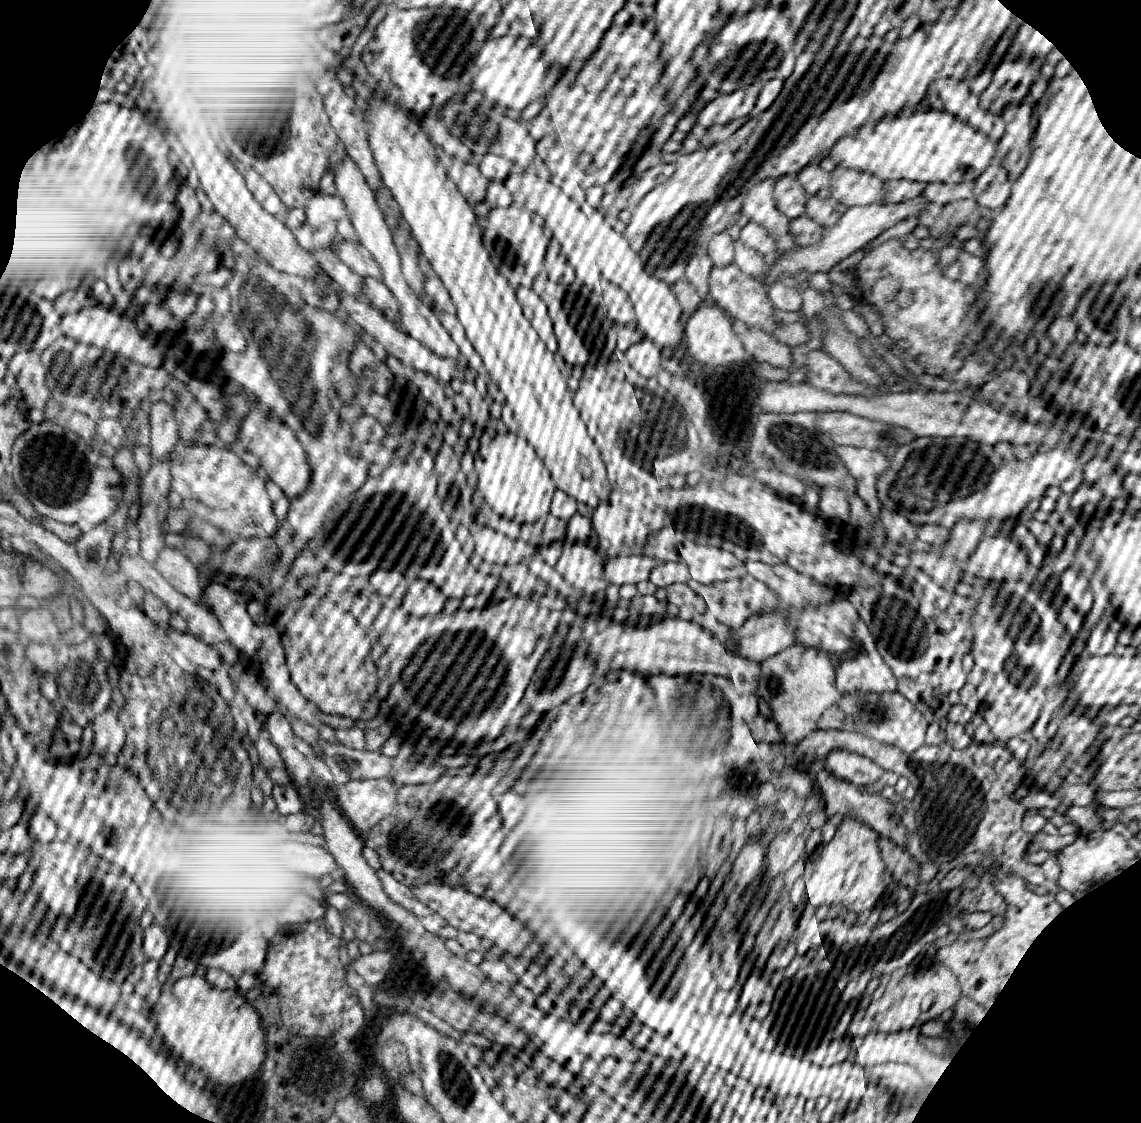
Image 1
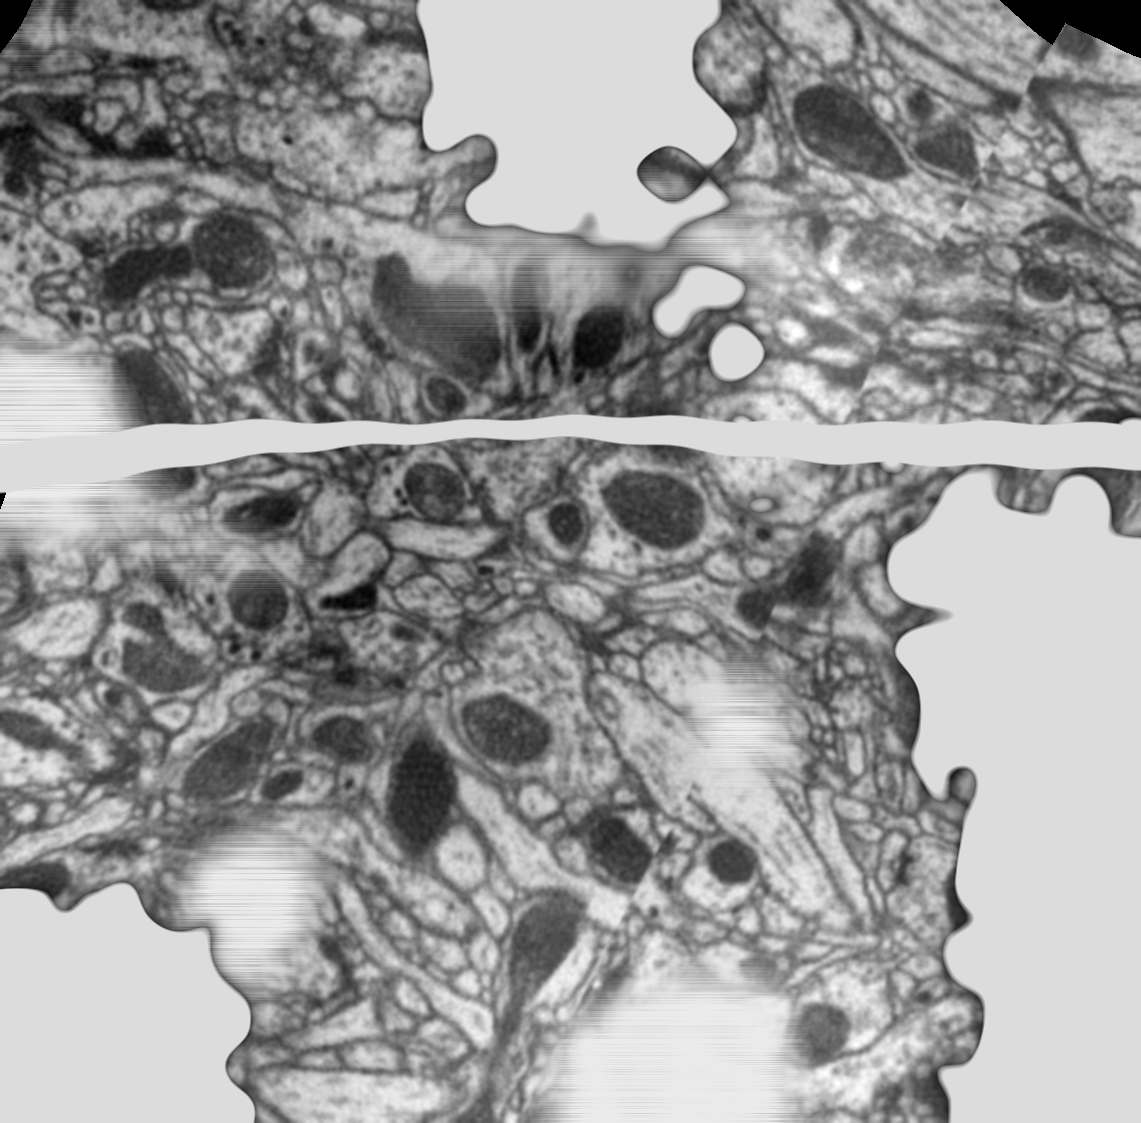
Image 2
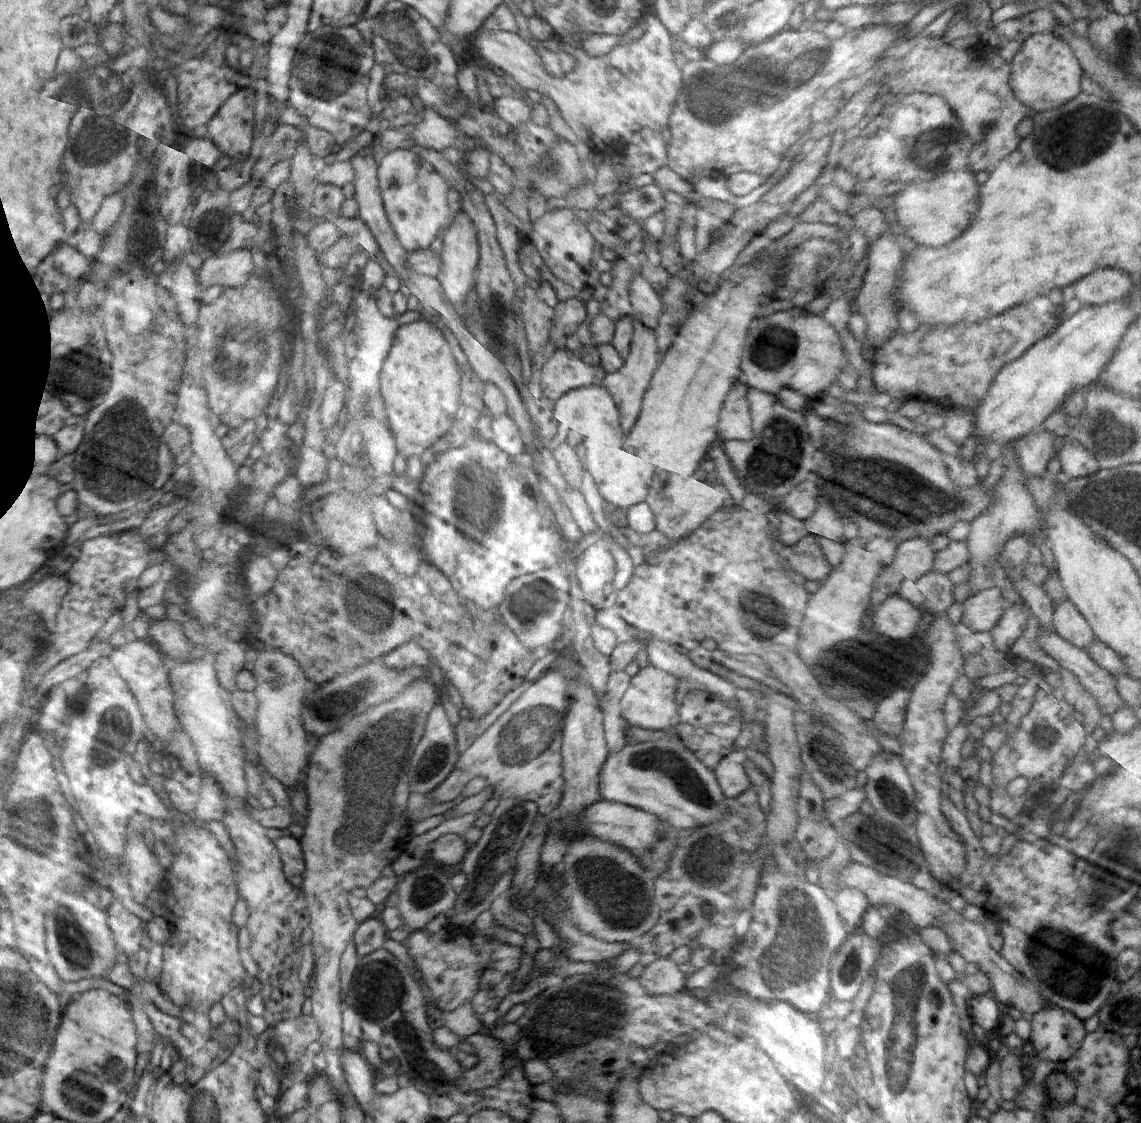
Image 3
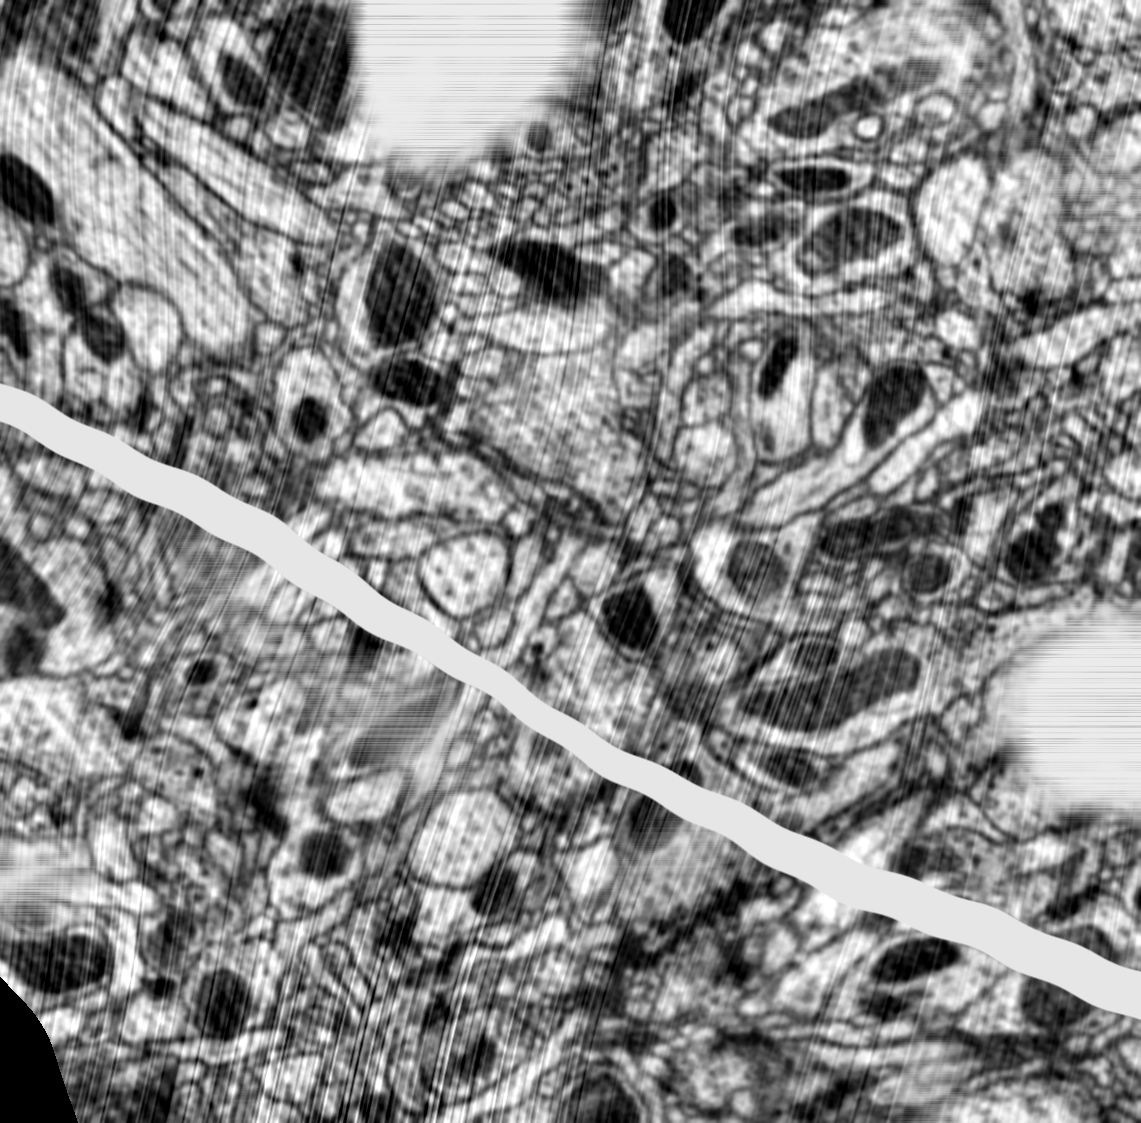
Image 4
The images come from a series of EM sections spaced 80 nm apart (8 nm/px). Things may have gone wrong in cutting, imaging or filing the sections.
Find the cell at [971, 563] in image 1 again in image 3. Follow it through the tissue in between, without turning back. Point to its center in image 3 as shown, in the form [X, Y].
[852, 903]

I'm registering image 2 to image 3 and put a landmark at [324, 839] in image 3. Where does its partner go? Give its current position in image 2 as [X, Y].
[403, 250]

